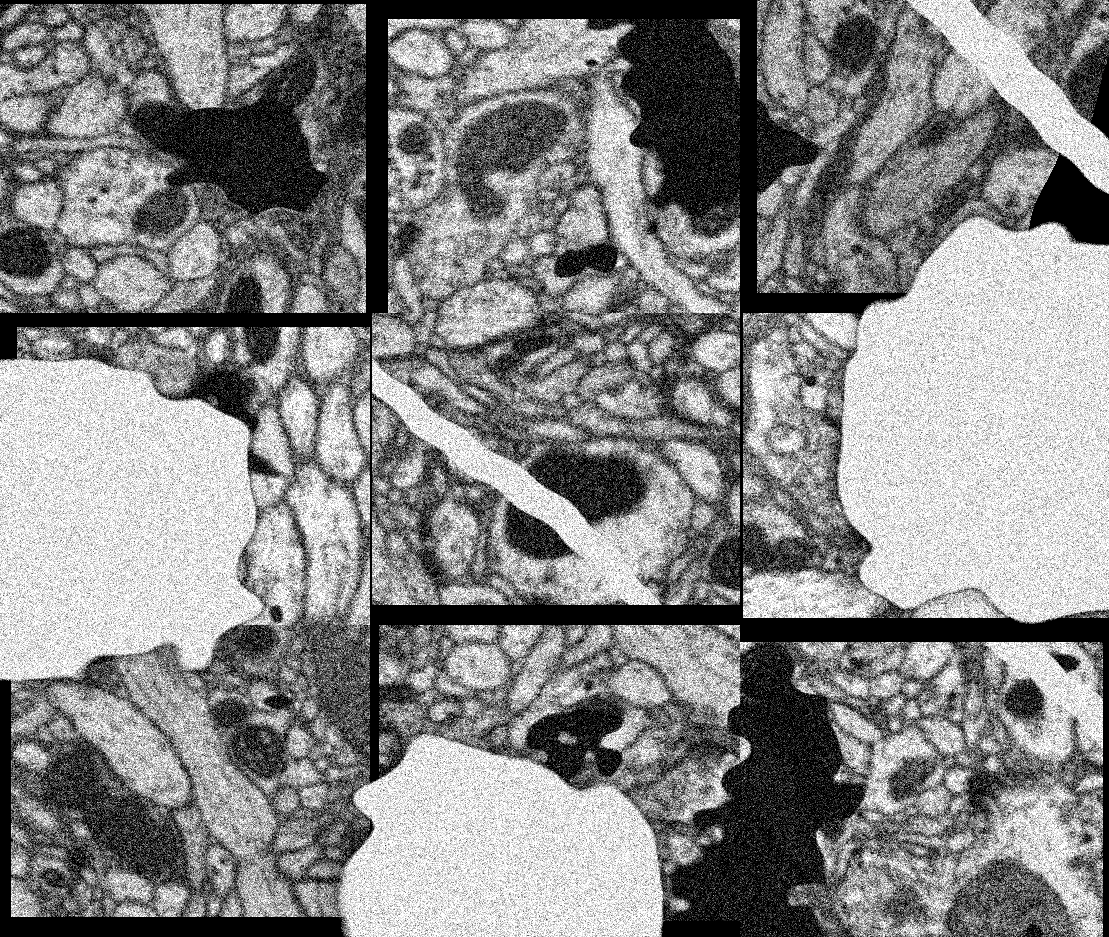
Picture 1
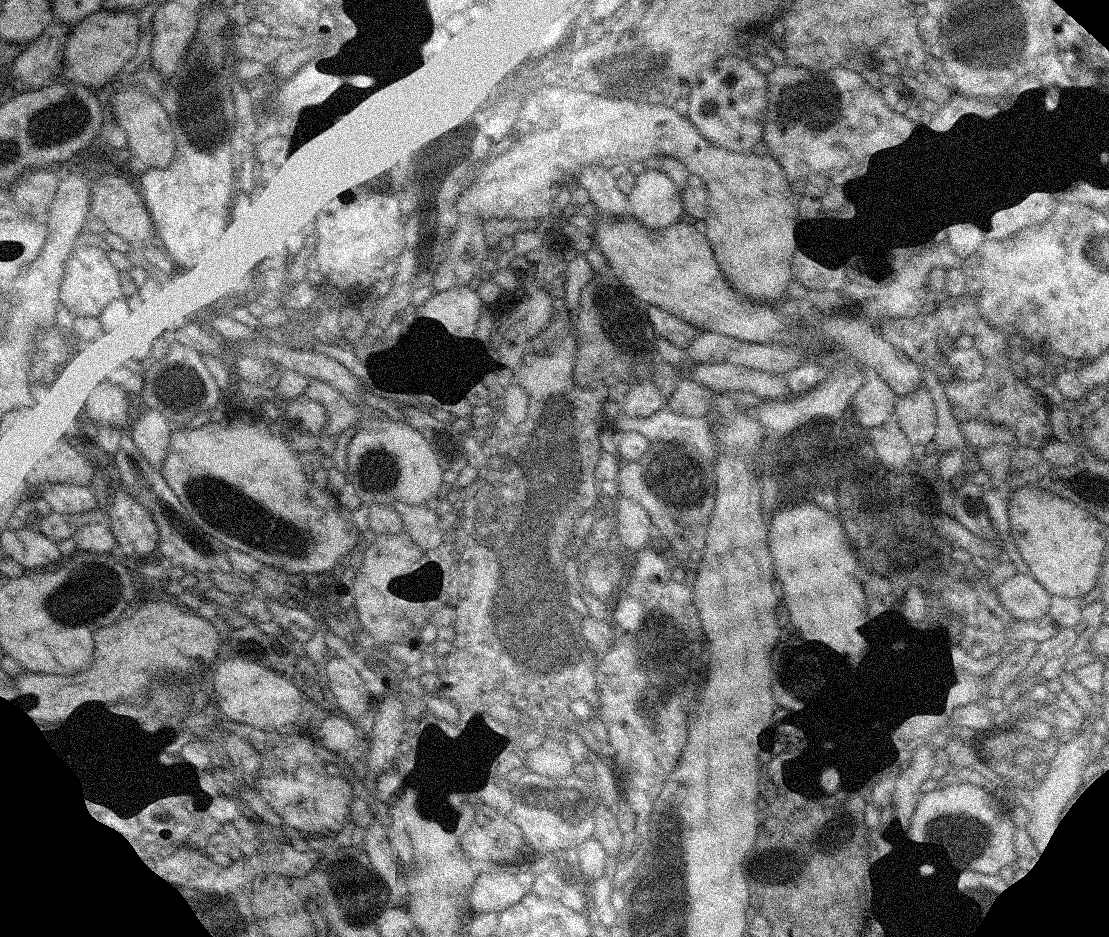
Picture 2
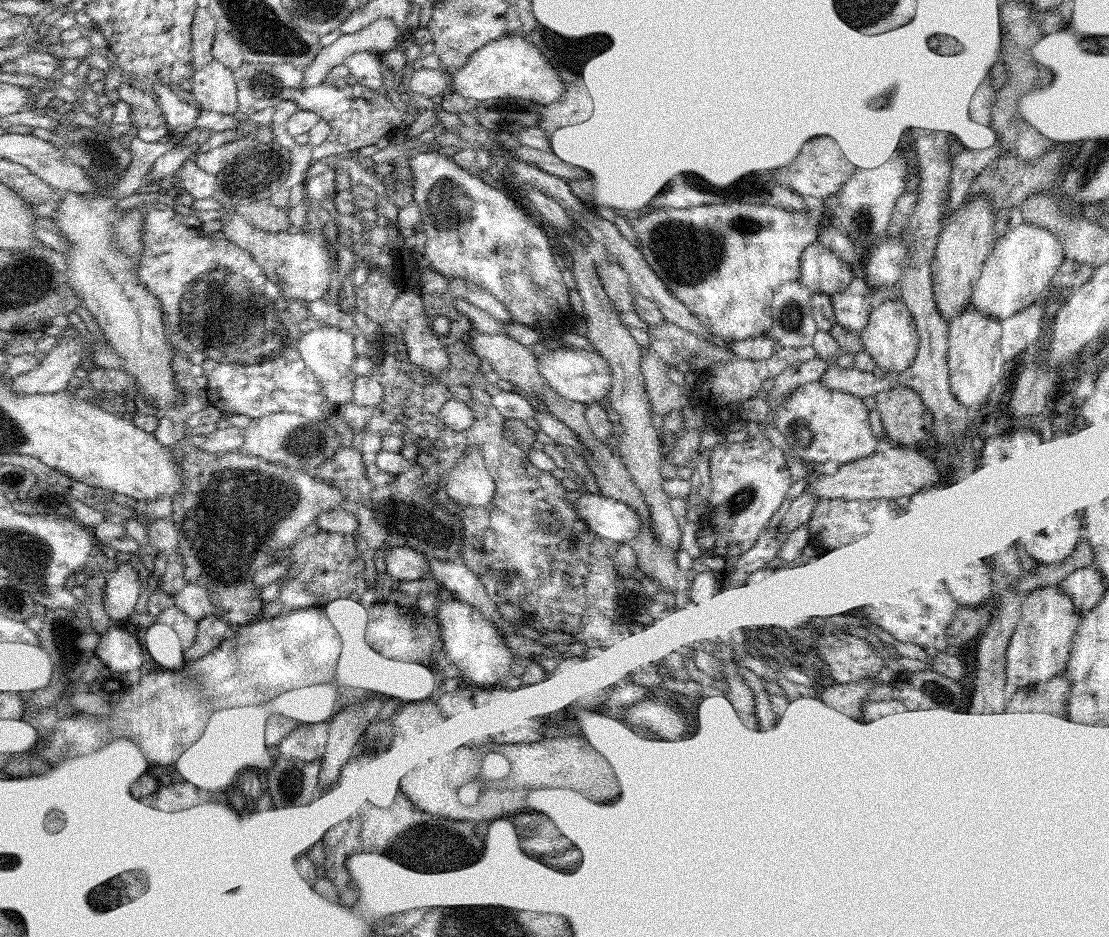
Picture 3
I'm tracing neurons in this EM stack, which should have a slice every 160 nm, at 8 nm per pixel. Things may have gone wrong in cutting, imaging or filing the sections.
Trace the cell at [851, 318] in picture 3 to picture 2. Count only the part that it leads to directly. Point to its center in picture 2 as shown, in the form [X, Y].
[117, 319]

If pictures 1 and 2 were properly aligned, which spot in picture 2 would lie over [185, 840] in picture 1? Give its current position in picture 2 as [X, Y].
[811, 432]

